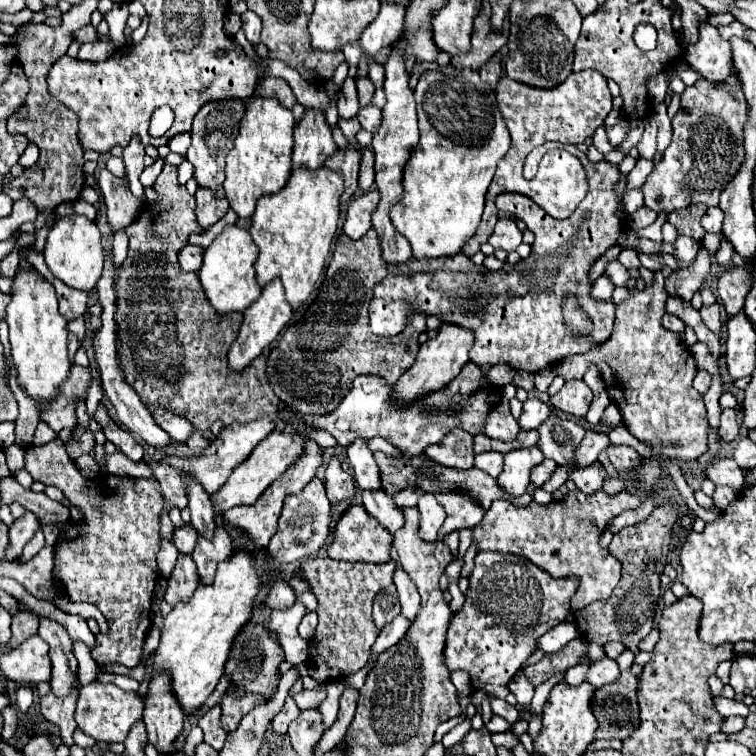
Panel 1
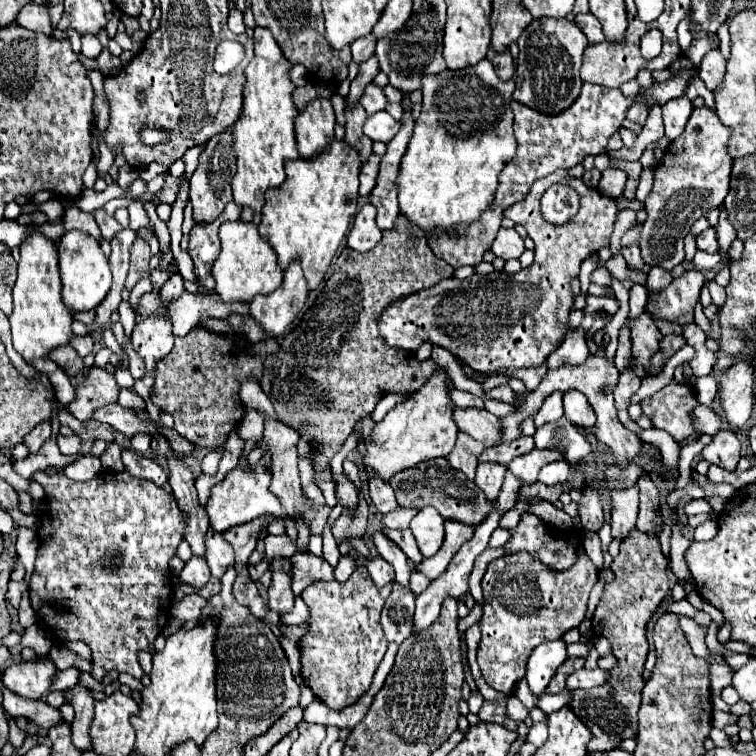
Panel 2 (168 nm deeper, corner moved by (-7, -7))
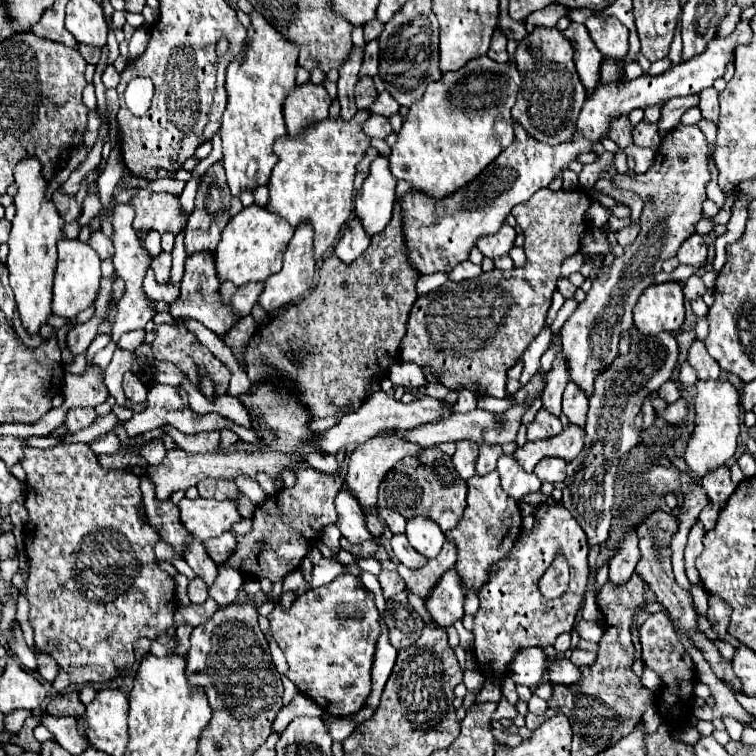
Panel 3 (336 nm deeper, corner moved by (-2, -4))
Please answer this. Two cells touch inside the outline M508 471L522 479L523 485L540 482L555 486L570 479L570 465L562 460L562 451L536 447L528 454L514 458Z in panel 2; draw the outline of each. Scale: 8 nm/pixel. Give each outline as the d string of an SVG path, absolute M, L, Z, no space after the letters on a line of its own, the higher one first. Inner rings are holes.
M534 448L528 454L514 458L508 465L508 471L522 479L523 485L531 485L538 482L538 475L543 466L562 459L562 451Z
M562 459L543 466L538 475L538 482L546 486L555 486L567 479L570 479L570 465Z

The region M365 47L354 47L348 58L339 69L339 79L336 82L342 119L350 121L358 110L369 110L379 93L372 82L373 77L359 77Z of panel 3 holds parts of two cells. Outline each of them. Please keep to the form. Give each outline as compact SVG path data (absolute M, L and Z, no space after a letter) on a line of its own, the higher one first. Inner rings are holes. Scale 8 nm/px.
M354 47L350 50L348 58L339 69L339 79L336 82L341 111L339 112L342 119L350 121L356 115L359 109L356 108L354 99L354 89L359 81L359 71L363 61L363 52L365 47Z
M368 76L359 77L359 81L355 85L354 99L356 108L359 110L369 110L379 95L372 78Z

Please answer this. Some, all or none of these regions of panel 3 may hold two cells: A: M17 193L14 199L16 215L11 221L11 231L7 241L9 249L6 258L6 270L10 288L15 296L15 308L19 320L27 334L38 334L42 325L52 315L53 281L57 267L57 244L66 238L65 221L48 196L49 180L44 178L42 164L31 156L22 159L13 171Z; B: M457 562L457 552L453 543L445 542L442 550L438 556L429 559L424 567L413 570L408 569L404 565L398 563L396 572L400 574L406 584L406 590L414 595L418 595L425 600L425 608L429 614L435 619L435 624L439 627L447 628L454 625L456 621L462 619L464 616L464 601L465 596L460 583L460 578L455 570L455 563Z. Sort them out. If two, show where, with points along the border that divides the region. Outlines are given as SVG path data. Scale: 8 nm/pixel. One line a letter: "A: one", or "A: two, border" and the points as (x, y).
A: one
B: two, border (454, 568), (450, 568), (438, 580), (425, 600)

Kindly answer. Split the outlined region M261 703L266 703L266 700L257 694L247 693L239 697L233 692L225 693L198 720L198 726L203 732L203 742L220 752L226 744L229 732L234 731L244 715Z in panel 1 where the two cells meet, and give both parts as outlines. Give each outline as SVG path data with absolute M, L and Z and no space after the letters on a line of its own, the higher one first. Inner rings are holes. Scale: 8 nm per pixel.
M225 693L221 703L221 724L226 732L232 732L240 724L244 715L248 714L253 707L266 703L260 695L247 693L237 696L236 693Z
M222 698L216 701L214 707L207 709L198 720L198 726L201 727L203 732L203 742L207 743L216 752L220 752L224 748L229 734L222 728L221 703Z

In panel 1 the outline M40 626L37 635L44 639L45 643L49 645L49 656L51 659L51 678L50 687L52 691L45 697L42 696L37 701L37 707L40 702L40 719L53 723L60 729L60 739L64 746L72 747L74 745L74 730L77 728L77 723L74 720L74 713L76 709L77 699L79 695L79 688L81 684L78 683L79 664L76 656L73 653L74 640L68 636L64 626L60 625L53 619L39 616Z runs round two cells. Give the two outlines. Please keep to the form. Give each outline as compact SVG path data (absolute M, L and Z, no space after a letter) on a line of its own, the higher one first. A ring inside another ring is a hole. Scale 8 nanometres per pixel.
M39 616L37 635L49 645L51 659L51 693L57 697L71 695L72 688L81 688L78 683L79 664L73 653L74 640L68 636L64 626L53 619Z
M72 688L71 695L66 697L57 697L53 693L42 696L37 701L37 707L40 702L40 719L53 723L60 729L60 739L64 746L72 747L74 745L74 730L77 723L74 720L79 688Z

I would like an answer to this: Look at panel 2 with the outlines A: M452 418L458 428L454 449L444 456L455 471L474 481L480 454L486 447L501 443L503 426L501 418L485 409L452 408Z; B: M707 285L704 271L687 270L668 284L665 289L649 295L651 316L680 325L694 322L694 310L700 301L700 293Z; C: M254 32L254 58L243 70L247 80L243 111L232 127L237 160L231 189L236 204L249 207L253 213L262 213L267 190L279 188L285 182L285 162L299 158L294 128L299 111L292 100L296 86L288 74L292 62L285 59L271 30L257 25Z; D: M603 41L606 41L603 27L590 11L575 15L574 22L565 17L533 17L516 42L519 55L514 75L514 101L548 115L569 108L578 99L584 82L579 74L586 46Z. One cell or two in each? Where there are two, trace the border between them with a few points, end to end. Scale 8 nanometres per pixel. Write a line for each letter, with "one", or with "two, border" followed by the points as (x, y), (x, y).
A: two, border (458, 431), (468, 433), (485, 447)
B: one
C: one
D: two, border (574, 20), (575, 24), (587, 38), (588, 43)

